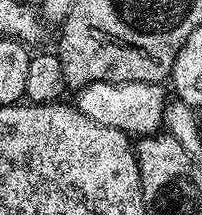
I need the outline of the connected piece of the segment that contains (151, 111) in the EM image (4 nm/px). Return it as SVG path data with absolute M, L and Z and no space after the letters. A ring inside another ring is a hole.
M97 81L74 92L73 105L85 117L91 121L97 121L97 125L109 125L109 129L121 129L128 136L142 137L156 134L164 126L163 110L167 108L169 95L165 92L162 83L110 83L109 81Z

